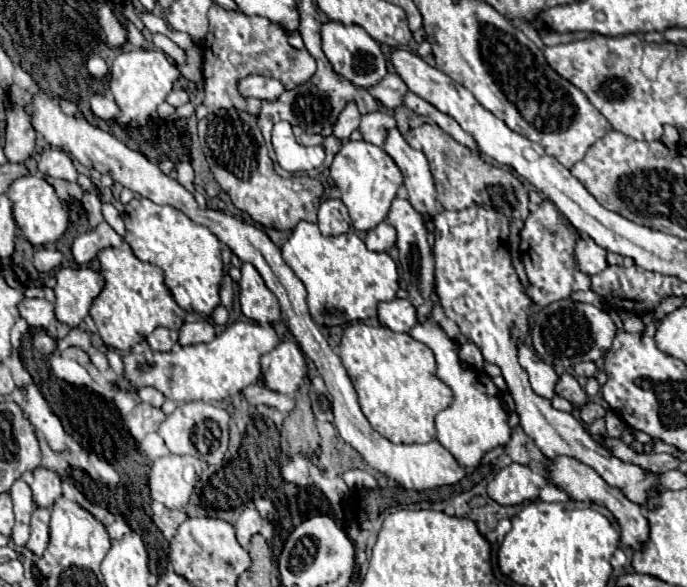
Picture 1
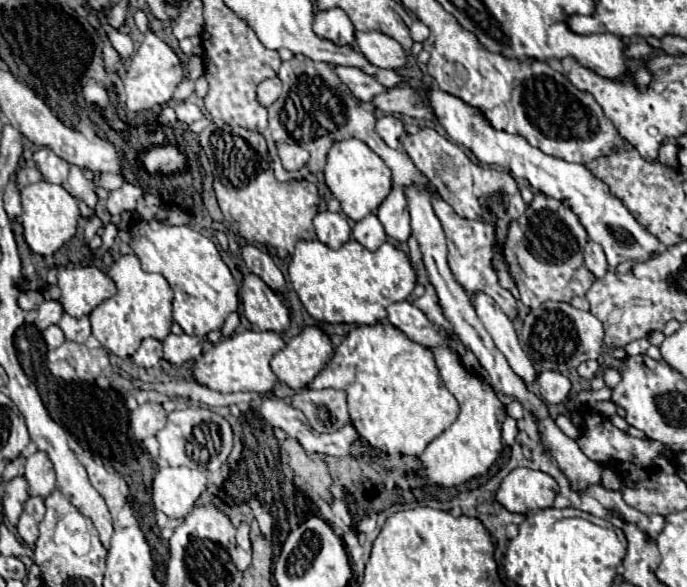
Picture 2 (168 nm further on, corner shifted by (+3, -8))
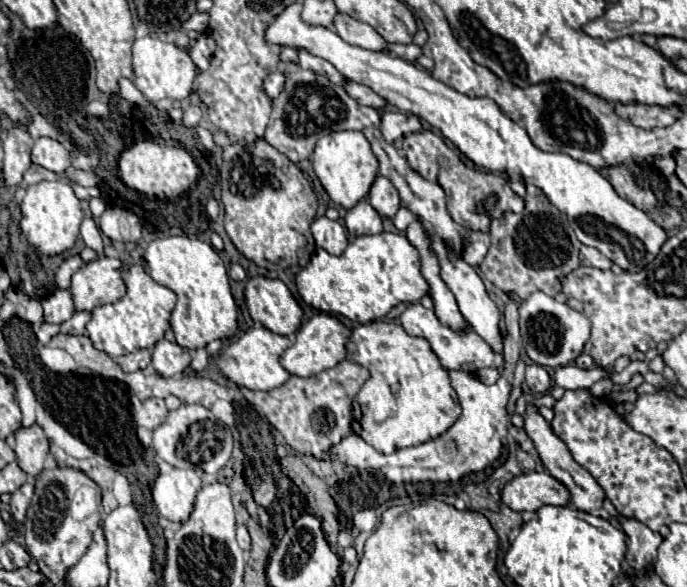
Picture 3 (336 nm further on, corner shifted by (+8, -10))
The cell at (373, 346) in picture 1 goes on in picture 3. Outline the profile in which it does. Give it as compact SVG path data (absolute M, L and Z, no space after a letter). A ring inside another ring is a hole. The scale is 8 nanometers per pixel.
M374 320L356 326L348 342L348 358L370 370L370 378L354 400L354 414L360 426L352 428L380 454L392 454L400 448L438 438L462 412L448 372L442 368L438 356L434 356L430 344L406 334L398 322Z

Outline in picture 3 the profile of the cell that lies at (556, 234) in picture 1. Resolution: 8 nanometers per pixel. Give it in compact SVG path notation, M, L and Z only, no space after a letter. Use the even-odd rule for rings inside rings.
M528 184L526 208L520 214L506 212L494 218L490 224L490 250L480 264L480 272L494 286L504 292L514 292L518 298L526 300L532 292L540 290L548 296L556 296L562 288L562 278L580 266L578 248L580 242L568 230L568 218L554 208L542 190Z

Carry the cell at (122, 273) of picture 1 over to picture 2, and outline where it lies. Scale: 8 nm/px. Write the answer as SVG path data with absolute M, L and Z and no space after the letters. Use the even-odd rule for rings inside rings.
M135 254L121 256L115 260L107 276L115 282L117 294L109 300L101 302L91 314L91 328L93 336L101 342L105 350L109 350L115 356L133 356L139 348L143 338L157 338L165 340L171 332L173 316L171 316L171 302L173 302L173 290L167 284L167 280L161 274L149 274L141 270L139 258Z

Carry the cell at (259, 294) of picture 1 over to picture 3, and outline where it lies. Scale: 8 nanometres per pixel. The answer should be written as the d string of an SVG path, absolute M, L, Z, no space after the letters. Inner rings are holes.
M264 276L250 278L246 284L246 306L254 322L264 324L276 334L290 336L300 324L304 310L282 280Z

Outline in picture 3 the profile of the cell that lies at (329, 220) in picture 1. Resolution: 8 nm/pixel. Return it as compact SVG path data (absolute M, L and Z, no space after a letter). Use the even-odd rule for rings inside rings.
M326 216L316 218L312 224L312 236L316 240L316 246L324 248L330 254L340 256L346 250L348 234L340 222L334 222Z

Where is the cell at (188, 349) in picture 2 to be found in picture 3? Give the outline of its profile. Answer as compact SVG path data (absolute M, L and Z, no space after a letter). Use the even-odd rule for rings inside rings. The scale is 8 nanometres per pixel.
M160 340L152 350L152 366L162 378L172 378L184 372L190 364L190 350L168 340Z

